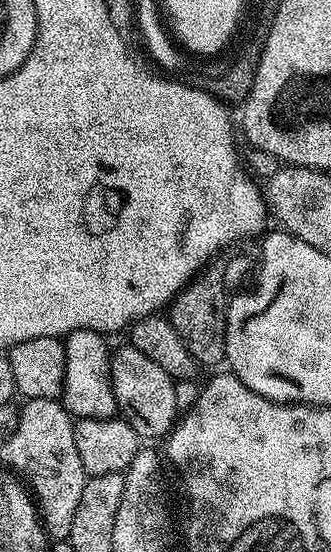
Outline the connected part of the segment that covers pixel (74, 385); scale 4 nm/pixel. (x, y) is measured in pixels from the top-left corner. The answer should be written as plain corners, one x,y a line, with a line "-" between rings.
81,329
66,334
66,367
64,369
64,387
60,398
70,416
75,419
108,419
118,413
118,394
112,391
110,359
112,349
106,346
107,338
96,331

